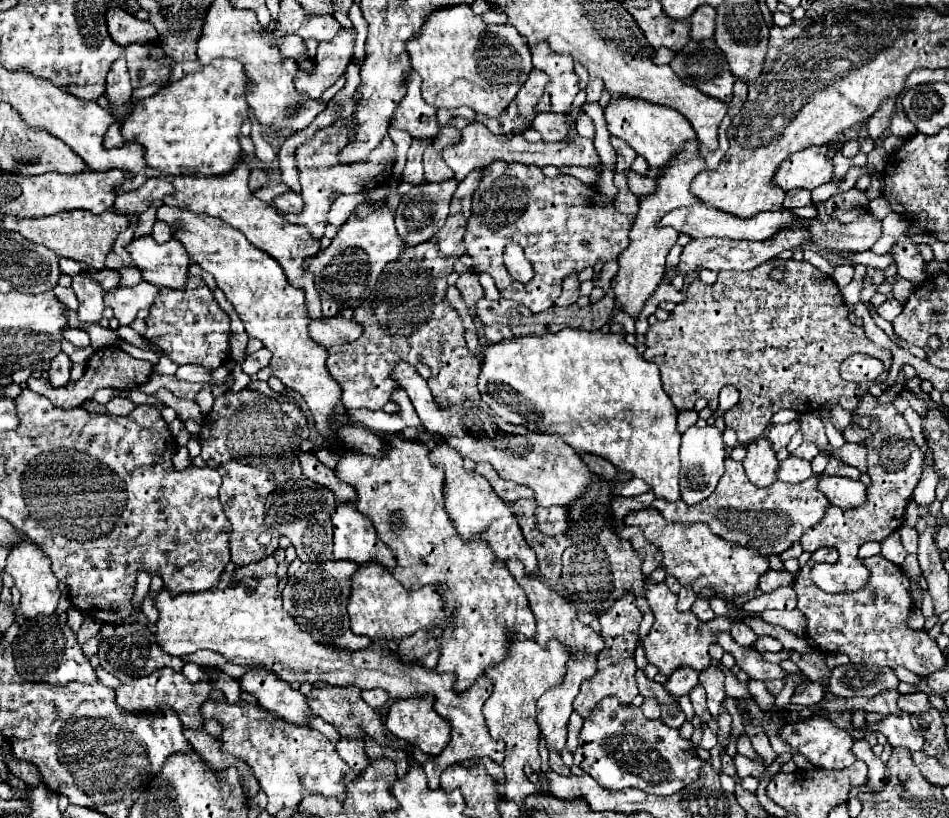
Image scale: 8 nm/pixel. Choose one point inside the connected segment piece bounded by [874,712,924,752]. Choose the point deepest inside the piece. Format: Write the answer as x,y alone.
896,727

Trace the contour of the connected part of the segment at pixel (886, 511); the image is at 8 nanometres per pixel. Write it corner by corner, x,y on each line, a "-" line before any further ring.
866,394
852,413
852,422
857,423
859,418
867,414
871,420
878,420
880,430
870,434
864,440
868,450
868,476
872,476
872,484
866,488
866,502
850,510
828,506
824,512
824,518
818,524
810,526
800,538
802,548
806,552
818,550
822,546
834,546
839,552
838,562
834,566
818,564
812,570
814,584
826,592
850,592
850,590
860,590
862,586
866,586
866,578
870,578
870,572
860,562
858,550
864,542
870,542
870,540
882,542
886,536
890,536
894,530
898,530
904,524
902,518
904,518
908,500
922,474
924,452
916,446
908,422
894,408
894,404
879,405
875,397

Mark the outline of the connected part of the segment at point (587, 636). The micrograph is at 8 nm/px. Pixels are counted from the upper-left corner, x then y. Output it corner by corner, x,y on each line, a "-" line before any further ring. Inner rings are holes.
512,558
506,562
508,570
512,572
512,576
516,578
516,582
524,588
526,596
528,596
528,602
530,602
530,610
536,618
536,638
534,642
538,644
546,644
550,638
556,638
560,642
564,642
570,650
578,650
576,656
584,656
586,652
588,654
600,654
600,650
604,648
604,640
598,632
594,632
590,626
584,626
580,624
577,617
577,610
574,605
561,596
554,588
550,588
549,585
538,579
536,574
526,574
524,572
524,566
518,558

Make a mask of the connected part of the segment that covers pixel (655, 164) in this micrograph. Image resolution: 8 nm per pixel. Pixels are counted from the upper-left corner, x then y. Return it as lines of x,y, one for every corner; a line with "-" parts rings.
610,98
610,102
604,108
604,118
608,124
608,130
612,136
628,142
636,154
644,156
652,168
662,168
672,154
682,150
682,146
688,140
694,140
694,128
686,118
676,112
674,108
666,108
662,104
650,104
640,98

